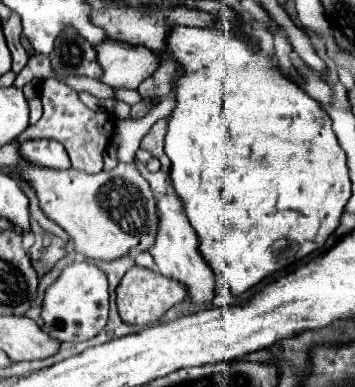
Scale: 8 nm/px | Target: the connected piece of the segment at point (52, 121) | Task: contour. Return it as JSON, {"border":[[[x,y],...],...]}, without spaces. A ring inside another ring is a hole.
{"border":[[[46,79],[42,85],[40,99],[44,103],[44,115],[38,123],[30,125],[18,141],[22,143],[24,139],[56,139],[60,141],[72,161],[74,169],[86,171],[86,173],[100,173],[102,171],[102,153],[104,147],[108,145],[112,131],[114,131],[114,117],[108,113],[96,113],[90,111],[84,103],[80,103],[78,93],[70,89],[66,83],[56,81],[56,79]]]}

